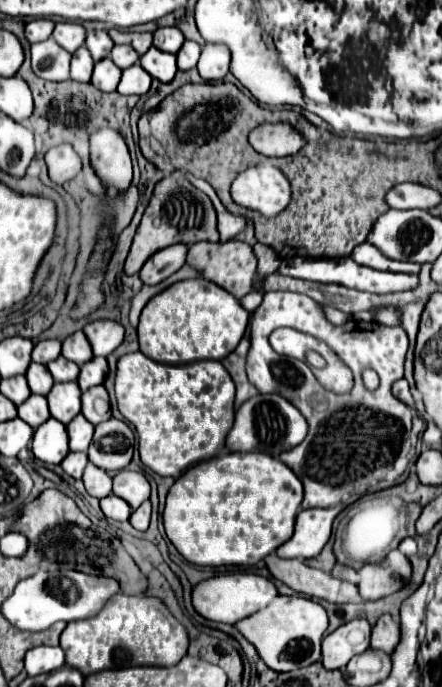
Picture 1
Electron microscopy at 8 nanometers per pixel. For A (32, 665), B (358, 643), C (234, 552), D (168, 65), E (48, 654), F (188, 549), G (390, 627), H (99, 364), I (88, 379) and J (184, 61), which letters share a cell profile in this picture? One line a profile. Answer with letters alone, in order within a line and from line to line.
A E
B
C F
D
G
H I
J

